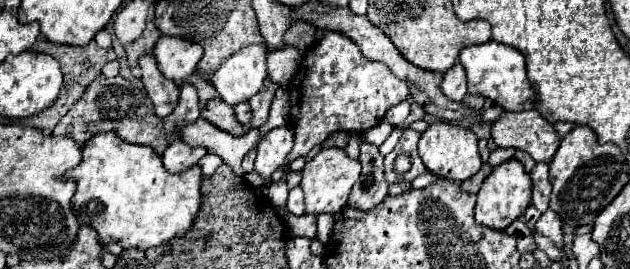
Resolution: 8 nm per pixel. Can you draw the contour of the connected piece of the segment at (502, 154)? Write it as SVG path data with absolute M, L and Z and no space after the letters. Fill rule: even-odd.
M497 148L497 150L493 150L491 156L489 156L489 164L491 164L491 166L497 166L497 164L501 164L501 162L505 162L505 160L509 160L509 158L513 158L513 154L515 154L513 148L509 148L509 150Z

